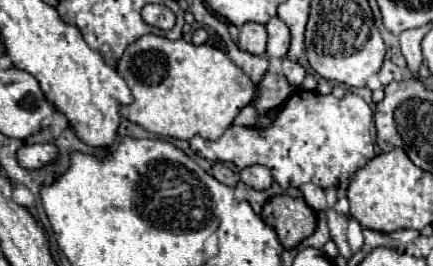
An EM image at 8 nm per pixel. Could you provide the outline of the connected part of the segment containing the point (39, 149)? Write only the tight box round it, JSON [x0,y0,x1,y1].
[18,143,58,169]

